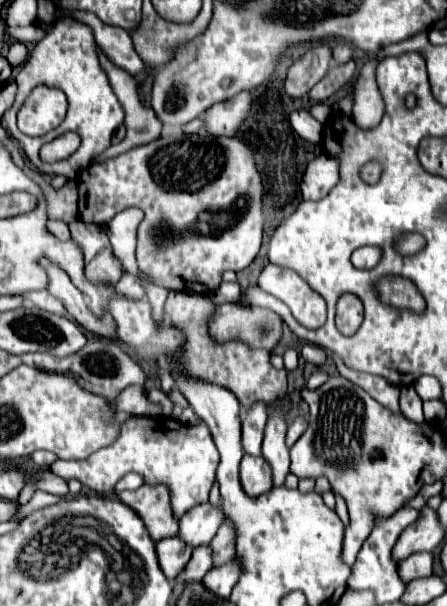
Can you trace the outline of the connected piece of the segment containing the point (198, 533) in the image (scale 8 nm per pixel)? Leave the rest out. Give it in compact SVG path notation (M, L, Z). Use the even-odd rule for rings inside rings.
M206 501L204 505L196 505L196 507L188 509L188 513L184 513L184 517L180 517L178 535L192 547L210 543L212 537L216 535L218 527L224 523L224 519L226 517L224 517L222 505L212 507L212 503Z

